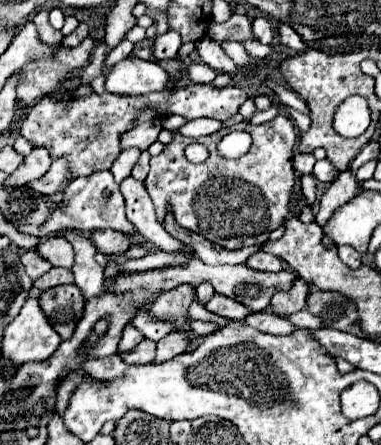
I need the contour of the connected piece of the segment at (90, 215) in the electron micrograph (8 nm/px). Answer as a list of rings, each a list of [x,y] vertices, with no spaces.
[[[98,171],[92,173],[88,177],[76,177],[66,189],[64,189],[64,197],[62,201],[50,211],[50,217],[46,223],[42,223],[40,227],[32,227],[32,225],[18,225],[18,231],[34,235],[34,237],[48,237],[52,233],[60,233],[60,231],[68,231],[68,229],[78,229],[78,231],[98,231],[98,229],[114,229],[114,231],[130,231],[134,233],[134,227],[130,225],[130,221],[124,215],[124,197],[118,189],[118,183],[114,181],[114,175],[110,171]]]

